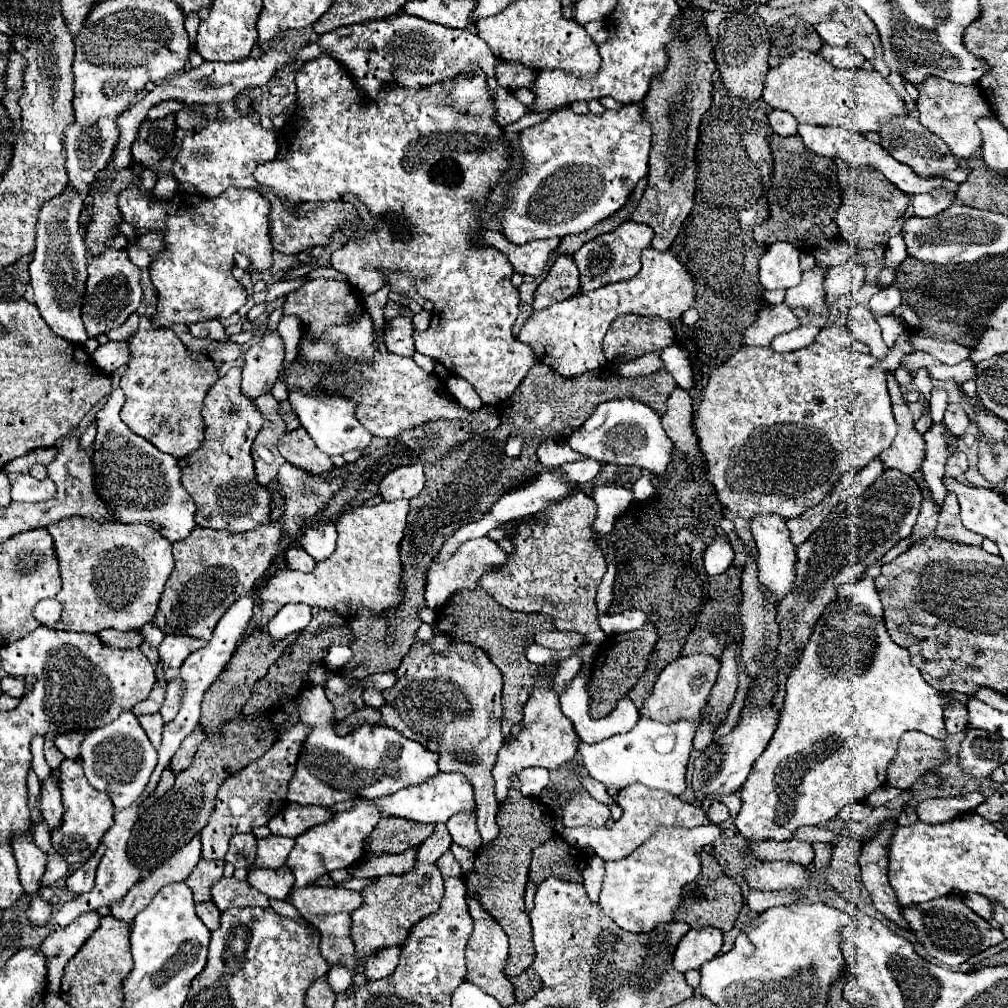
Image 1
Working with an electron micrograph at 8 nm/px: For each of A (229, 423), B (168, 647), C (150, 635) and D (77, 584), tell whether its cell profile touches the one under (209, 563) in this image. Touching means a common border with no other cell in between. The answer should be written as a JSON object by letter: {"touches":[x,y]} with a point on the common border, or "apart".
{"A":{"touches":[230,531]},"B":{"touches":[187,635]},"C":{"touches":[158,628]},"D":{"touches":[165,582]}}

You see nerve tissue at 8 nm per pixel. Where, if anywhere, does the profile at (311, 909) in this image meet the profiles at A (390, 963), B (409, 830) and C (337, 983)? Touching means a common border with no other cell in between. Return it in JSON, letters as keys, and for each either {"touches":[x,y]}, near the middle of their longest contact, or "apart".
{"A":{"touches":[364,976]},"B":"apart","C":{"touches":[347,967]}}

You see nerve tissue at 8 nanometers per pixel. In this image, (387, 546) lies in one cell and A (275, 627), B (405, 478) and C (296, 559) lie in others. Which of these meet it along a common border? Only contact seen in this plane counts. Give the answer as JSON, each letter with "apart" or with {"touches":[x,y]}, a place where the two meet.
{"A":{"touches":[297,603]},"B":{"touches":[396,499]},"C":{"touches":[302,571]}}

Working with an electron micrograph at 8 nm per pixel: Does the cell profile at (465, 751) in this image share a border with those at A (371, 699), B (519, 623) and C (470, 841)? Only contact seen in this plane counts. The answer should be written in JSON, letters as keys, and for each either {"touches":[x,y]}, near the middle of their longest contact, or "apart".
{"A":{"touches":[383,699]},"B":{"touches":[490,660]},"C":{"touches":[478,829]}}

